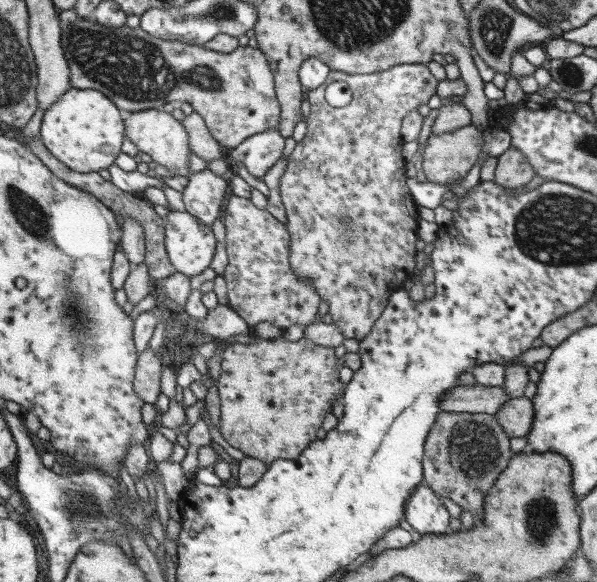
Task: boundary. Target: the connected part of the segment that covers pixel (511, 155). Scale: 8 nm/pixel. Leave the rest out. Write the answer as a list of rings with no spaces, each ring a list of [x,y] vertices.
[[[509,147],[497,158],[494,182],[503,188],[516,189],[523,187],[534,179],[534,168],[521,151]]]

